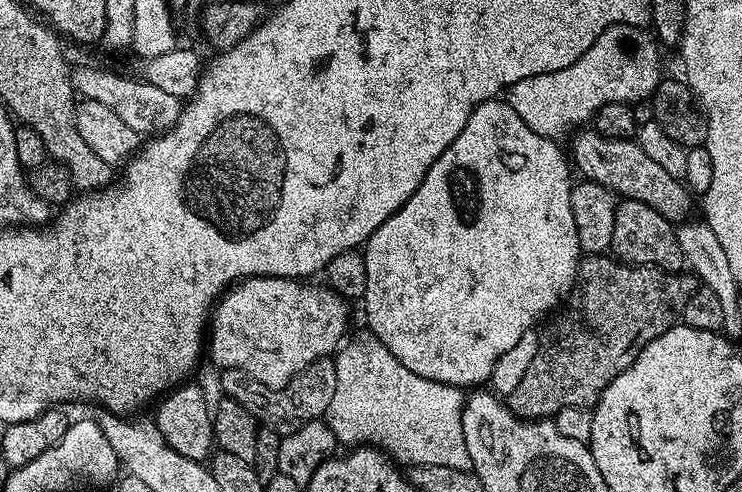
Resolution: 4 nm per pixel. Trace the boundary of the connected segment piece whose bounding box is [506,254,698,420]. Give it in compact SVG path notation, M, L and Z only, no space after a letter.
M611 254L585 255L576 271L576 283L566 300L568 309L545 332L539 333L538 354L534 354L534 362L530 362L522 382L518 382L517 388L506 397L508 408L521 420L542 420L555 417L556 413L567 408L595 405L606 386L636 361L648 343L676 327L683 317L686 302L697 287L697 277L683 271L663 272L661 268L625 264Z

